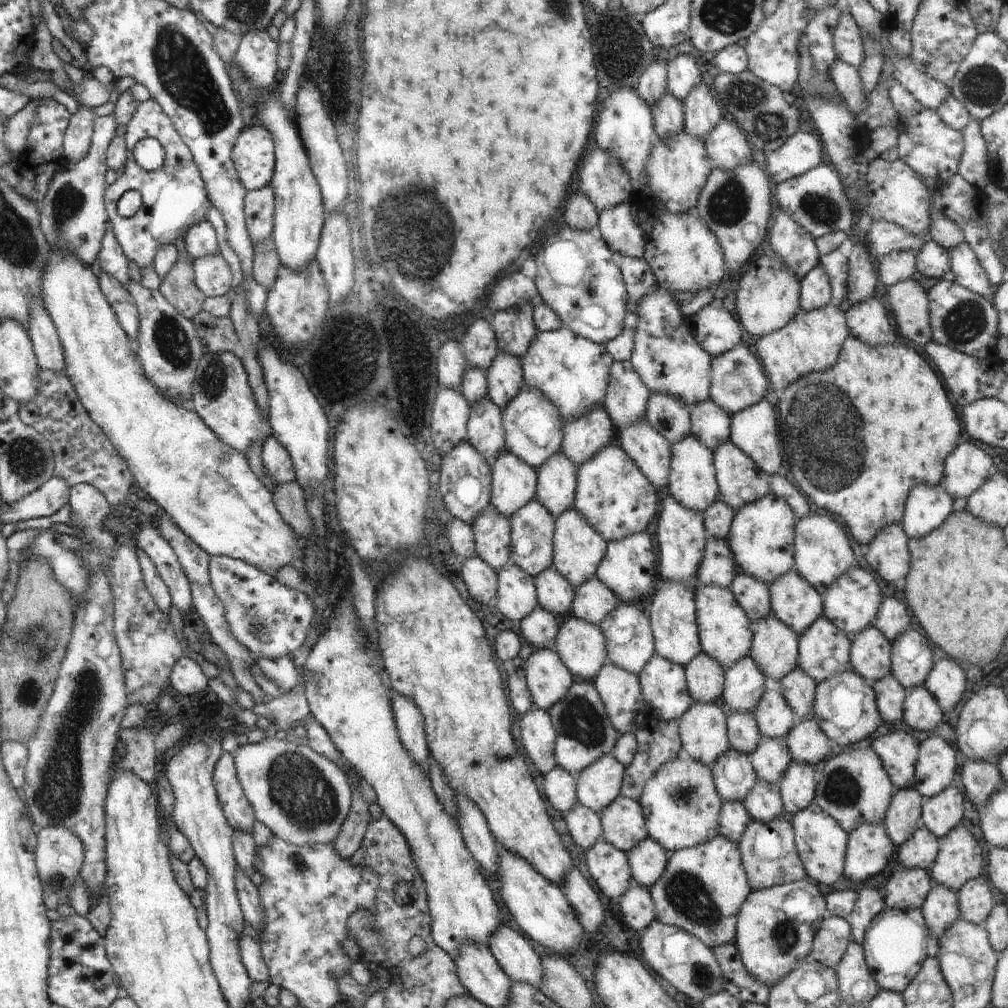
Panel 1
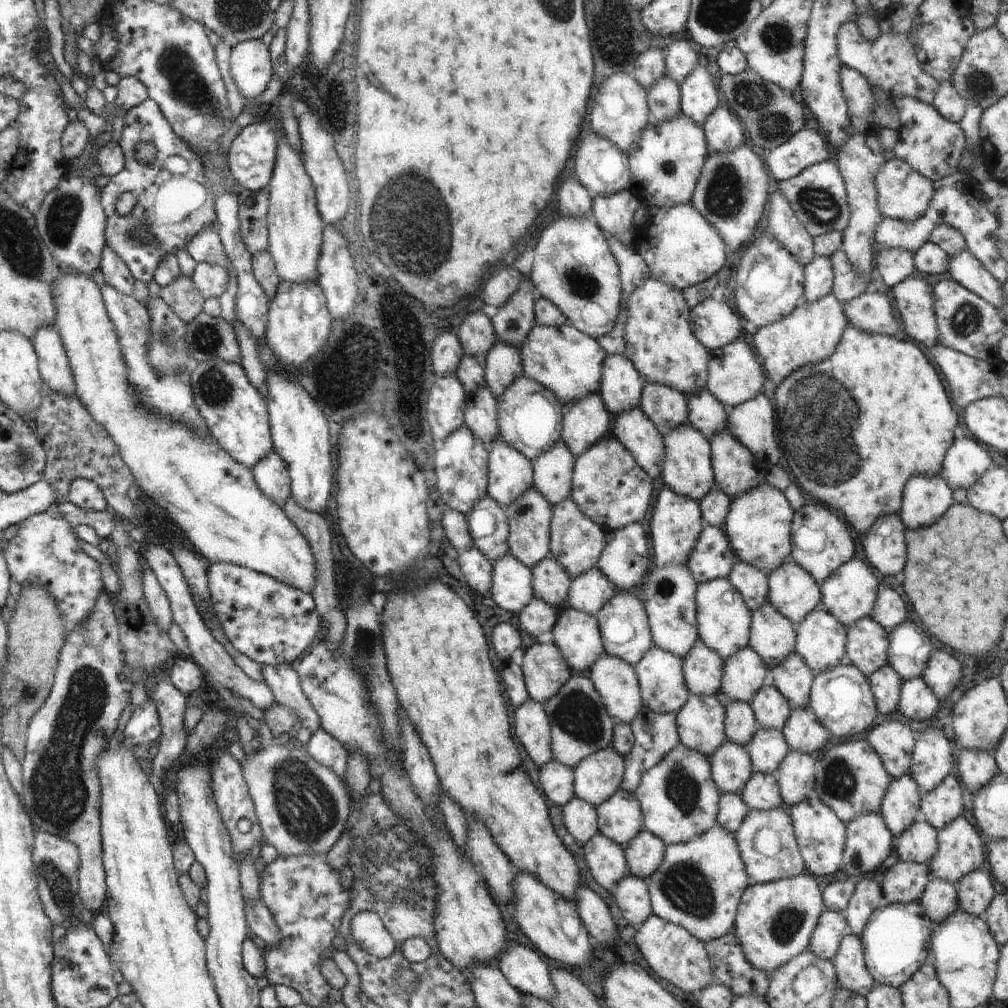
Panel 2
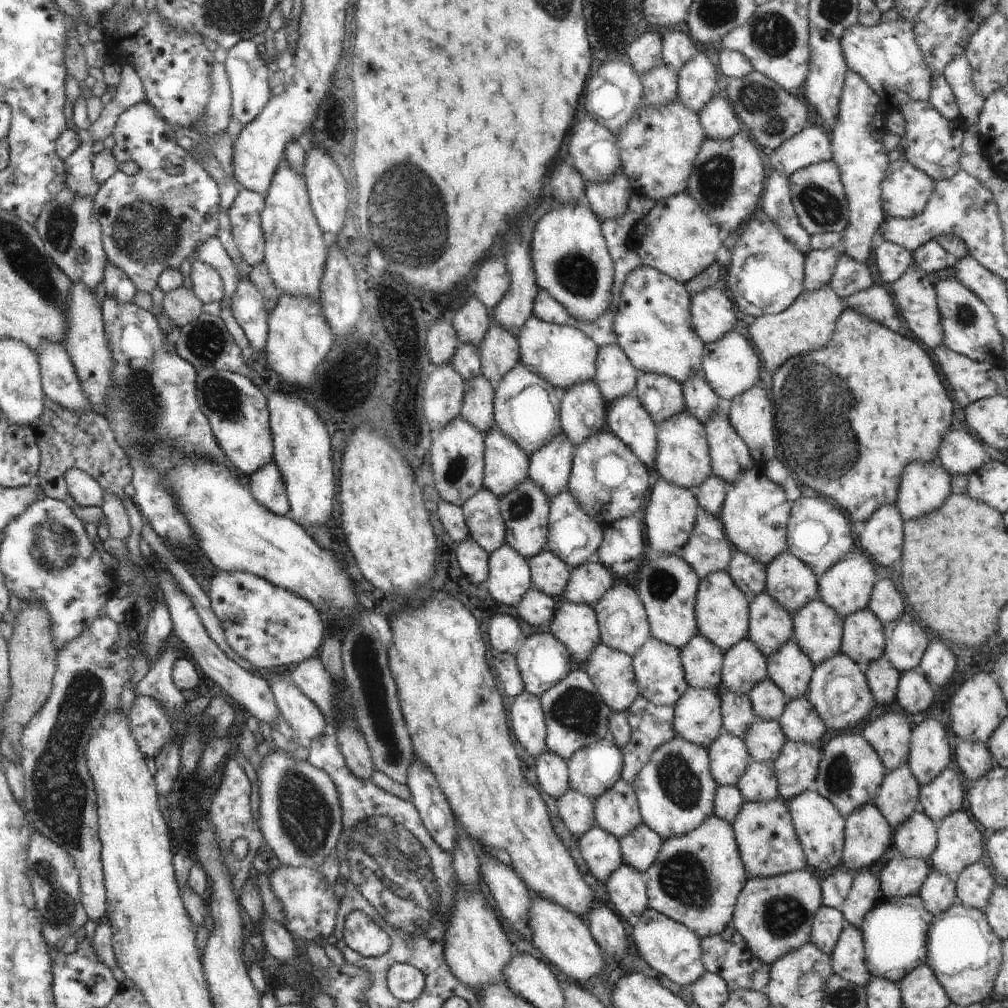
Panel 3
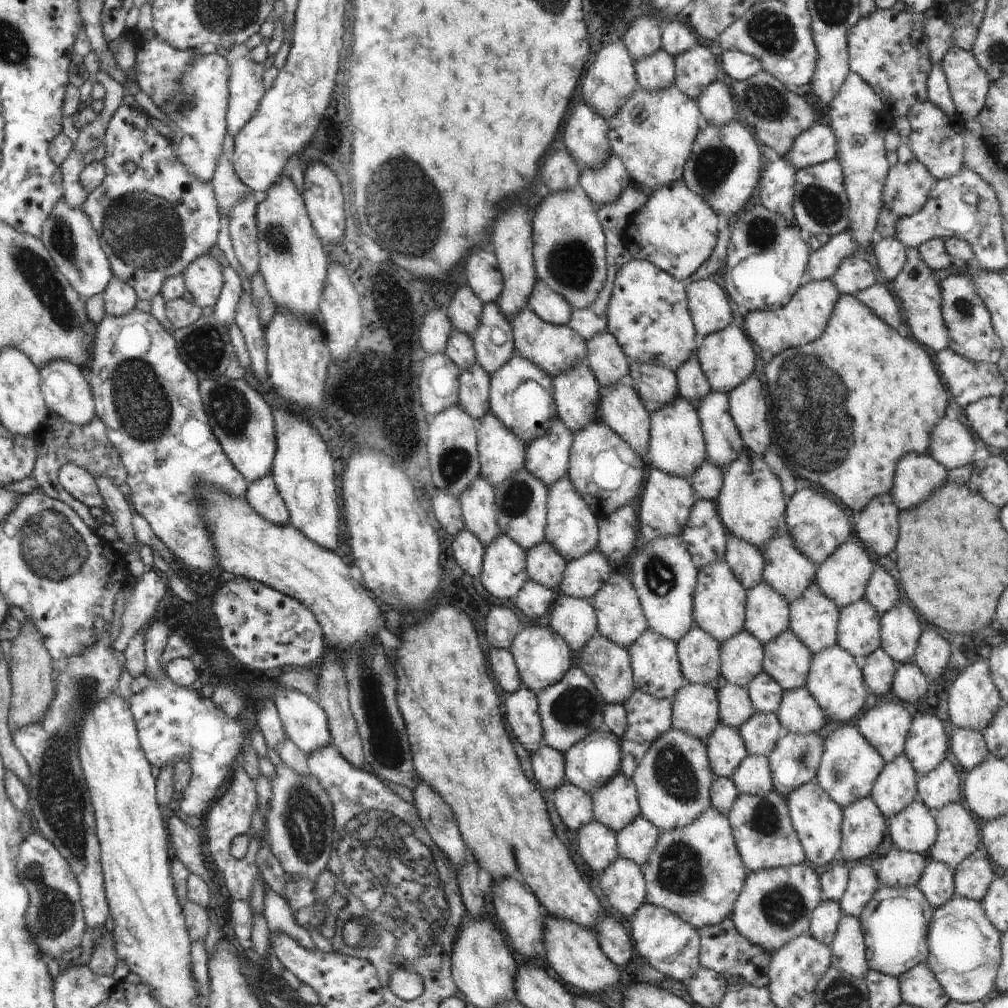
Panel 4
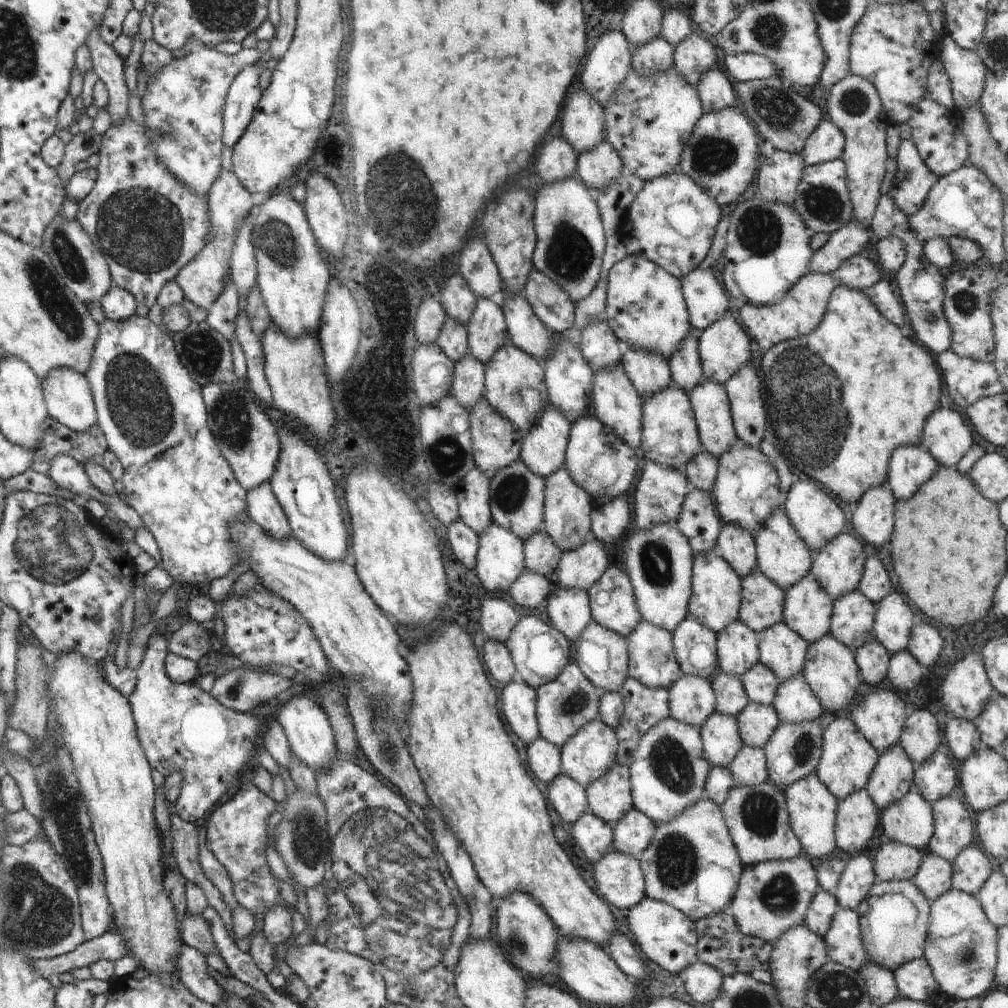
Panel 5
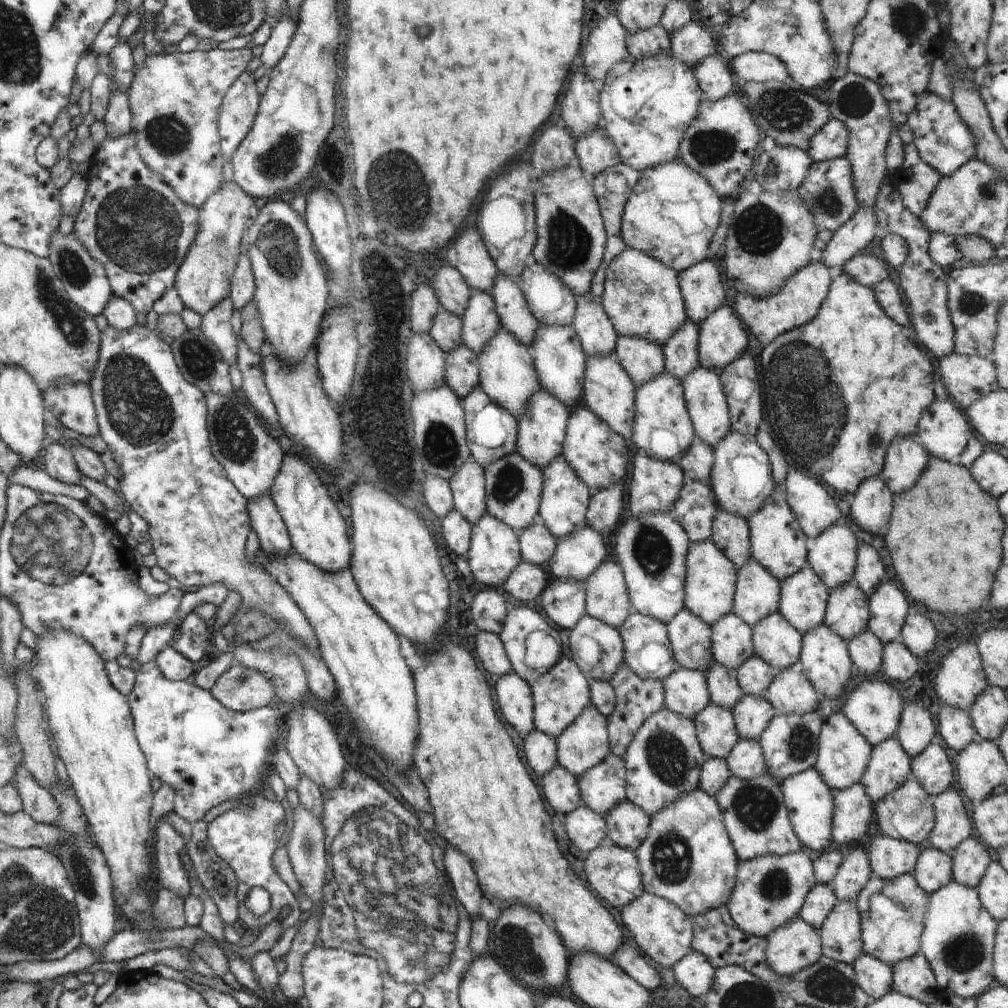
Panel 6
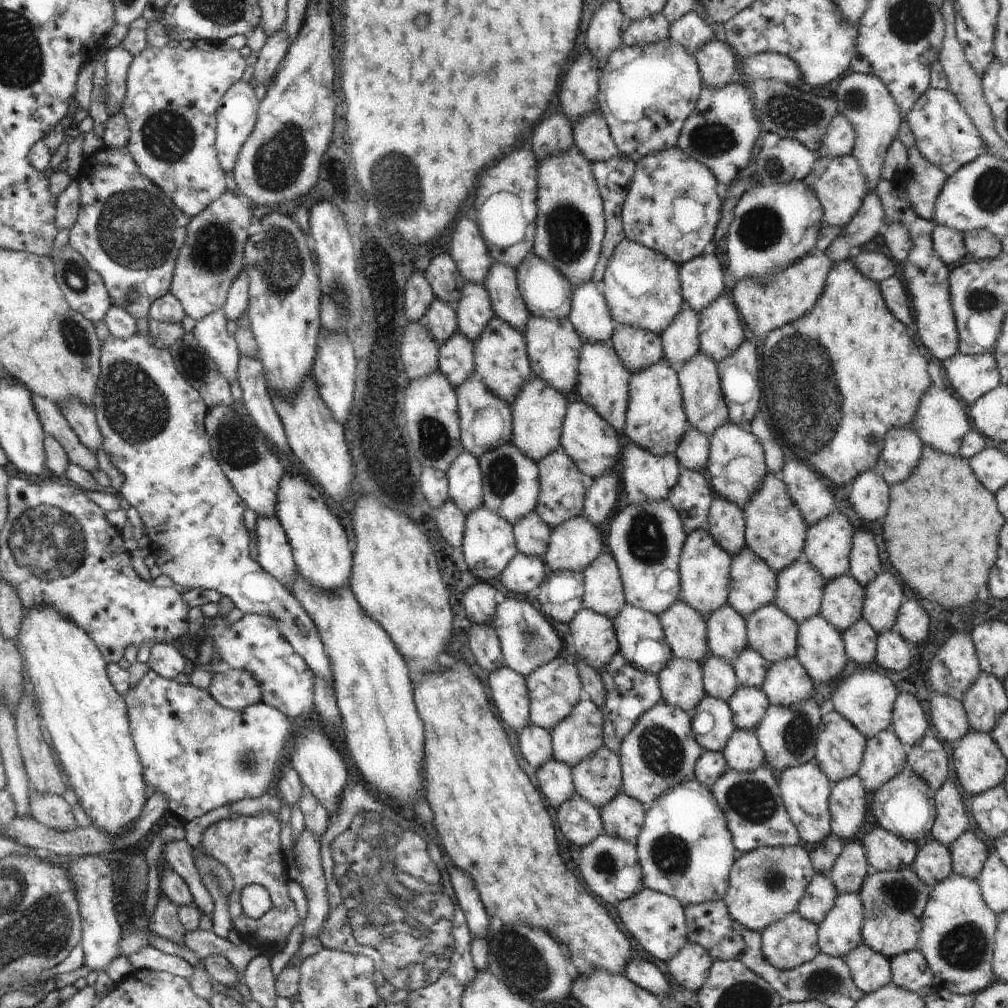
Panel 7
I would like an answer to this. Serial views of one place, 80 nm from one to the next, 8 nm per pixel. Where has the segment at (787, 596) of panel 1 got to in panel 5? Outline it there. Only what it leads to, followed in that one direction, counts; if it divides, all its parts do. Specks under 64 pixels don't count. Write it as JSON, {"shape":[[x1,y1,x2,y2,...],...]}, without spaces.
{"shape":[[781,506,777,508,762,523,753,537,756,548,756,563,758,570,781,590,786,591,794,583,798,583,810,572,812,557,811,552,796,535]]}

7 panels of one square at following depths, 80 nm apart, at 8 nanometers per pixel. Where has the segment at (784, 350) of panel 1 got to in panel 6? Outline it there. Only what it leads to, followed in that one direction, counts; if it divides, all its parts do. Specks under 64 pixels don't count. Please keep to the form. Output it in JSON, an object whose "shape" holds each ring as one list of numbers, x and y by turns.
{"shape":[[820,262,807,263,785,281,779,292,758,299,737,293,735,304,731,304,731,307,737,312,745,328,753,334,760,346,764,347,779,335,808,323,817,314,822,300,827,296,828,286,832,282,828,272,829,269]]}

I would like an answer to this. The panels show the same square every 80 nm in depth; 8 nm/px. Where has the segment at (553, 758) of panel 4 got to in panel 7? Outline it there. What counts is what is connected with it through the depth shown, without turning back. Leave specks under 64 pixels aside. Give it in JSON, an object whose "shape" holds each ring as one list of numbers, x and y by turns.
{"shape":[[527,722,517,734,519,750,529,766,538,769,552,758,550,732]]}

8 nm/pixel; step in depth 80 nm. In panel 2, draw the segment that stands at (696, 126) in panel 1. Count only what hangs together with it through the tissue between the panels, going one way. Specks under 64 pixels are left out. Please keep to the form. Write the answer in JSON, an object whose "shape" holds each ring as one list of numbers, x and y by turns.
{"shape":[[704,62,694,66,692,73,678,86,680,92,680,112,701,128,705,119,721,106,716,82,706,72]]}

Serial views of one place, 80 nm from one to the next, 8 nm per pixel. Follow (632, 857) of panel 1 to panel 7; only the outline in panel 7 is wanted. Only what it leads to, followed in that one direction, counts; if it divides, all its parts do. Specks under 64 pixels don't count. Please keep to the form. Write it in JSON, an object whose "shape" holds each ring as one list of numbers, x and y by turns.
{"shape":[[623,792,617,793,615,798,599,809,604,833,635,842,644,823,644,811,640,802]]}

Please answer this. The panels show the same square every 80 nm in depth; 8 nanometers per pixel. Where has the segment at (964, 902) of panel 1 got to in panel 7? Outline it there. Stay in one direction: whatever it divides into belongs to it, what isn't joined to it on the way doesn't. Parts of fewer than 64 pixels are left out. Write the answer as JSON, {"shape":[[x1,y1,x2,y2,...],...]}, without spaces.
{"shape":[[965,831,949,846,952,873,977,880,977,875,988,857,987,848,971,831]]}

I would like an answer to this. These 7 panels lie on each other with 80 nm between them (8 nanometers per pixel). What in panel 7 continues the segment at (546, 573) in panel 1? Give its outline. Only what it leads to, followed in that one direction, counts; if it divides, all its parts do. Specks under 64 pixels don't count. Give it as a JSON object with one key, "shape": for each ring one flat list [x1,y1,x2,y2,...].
{"shape":[[533,510,512,526,512,533,519,553,539,558,547,548,550,528]]}

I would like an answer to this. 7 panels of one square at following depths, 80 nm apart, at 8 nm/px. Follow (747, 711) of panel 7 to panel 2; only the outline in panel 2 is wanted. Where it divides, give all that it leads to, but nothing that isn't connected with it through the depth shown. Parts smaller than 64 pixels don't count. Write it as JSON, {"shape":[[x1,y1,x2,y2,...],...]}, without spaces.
{"shape":[[757,728,753,738,749,738,744,748,749,756,752,771,772,774,788,750,781,732,773,728]]}

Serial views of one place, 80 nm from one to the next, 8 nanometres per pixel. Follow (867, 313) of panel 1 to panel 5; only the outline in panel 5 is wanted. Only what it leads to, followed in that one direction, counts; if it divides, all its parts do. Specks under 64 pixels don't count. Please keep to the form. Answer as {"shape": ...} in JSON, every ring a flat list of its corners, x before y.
{"shape":[[884,276,861,292,885,320,898,328,903,328,907,325,906,315,903,314,903,308,901,308,893,289,893,283]]}

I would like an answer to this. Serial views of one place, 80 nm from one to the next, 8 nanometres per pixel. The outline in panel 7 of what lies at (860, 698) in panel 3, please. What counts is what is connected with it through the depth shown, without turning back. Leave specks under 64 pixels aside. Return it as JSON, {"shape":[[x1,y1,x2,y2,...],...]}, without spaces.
{"shape":[[818,614,804,620,797,626,797,648,794,657,799,661,816,689,829,687,843,674,841,670,848,660,840,632]]}

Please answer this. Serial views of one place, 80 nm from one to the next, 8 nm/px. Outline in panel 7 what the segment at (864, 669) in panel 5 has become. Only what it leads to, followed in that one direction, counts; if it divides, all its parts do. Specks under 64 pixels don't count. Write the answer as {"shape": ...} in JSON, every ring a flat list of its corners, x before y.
{"shape":[[859,619,840,635,848,660,855,662,858,668,869,667,874,664,877,634,865,622,865,619]]}

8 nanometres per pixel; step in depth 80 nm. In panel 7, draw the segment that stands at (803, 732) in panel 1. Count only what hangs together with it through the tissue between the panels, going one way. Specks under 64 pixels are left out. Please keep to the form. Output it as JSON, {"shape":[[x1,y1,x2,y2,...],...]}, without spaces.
{"shape":[[795,657,786,658,770,667,759,687,769,704,788,707,810,697,816,687]]}

